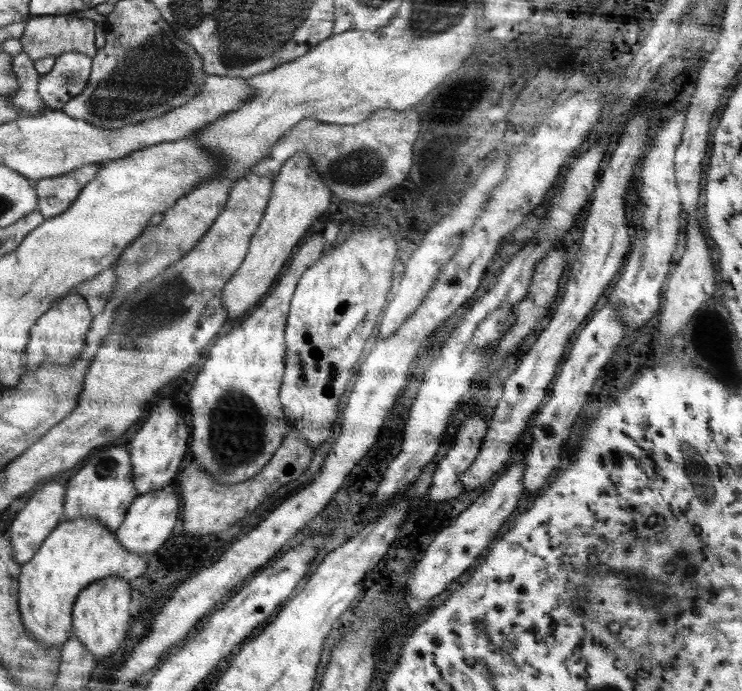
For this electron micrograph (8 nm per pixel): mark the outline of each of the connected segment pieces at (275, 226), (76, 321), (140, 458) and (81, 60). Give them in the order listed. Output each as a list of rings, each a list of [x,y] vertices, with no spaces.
[[[300,152],[288,159],[273,181],[268,207],[256,232],[251,236],[248,254],[235,275],[224,285],[222,306],[228,312],[228,320],[246,316],[259,304],[271,289],[270,286],[275,284],[280,270],[286,267],[286,262],[293,256],[292,252],[306,234],[306,230],[330,206],[332,192],[322,181],[320,174],[313,170],[310,158]]]
[[[65,295],[50,307],[30,329],[30,338],[26,345],[27,356],[24,367],[27,370],[35,371],[42,364],[60,364],[60,366],[70,366],[80,352],[84,350],[84,338],[90,330],[92,324],[92,314],[88,309],[86,299],[79,295]]]
[[[160,400],[150,416],[134,434],[129,444],[130,462],[132,462],[132,484],[136,486],[137,496],[158,491],[176,479],[180,462],[188,448],[188,438],[191,436],[189,417],[180,410],[181,406],[174,406],[170,400]]]
[[[68,52],[56,57],[54,66],[48,74],[39,76],[38,95],[51,110],[60,111],[72,98],[83,92],[91,76],[92,58],[78,52]]]

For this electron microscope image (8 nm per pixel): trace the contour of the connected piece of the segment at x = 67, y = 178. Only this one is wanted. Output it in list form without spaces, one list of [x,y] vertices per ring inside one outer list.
[[[105,162],[80,166],[72,172],[36,181],[35,189],[36,195],[38,195],[36,210],[45,219],[54,218],[55,215],[68,210],[78,193],[96,177],[98,169],[104,164]]]

